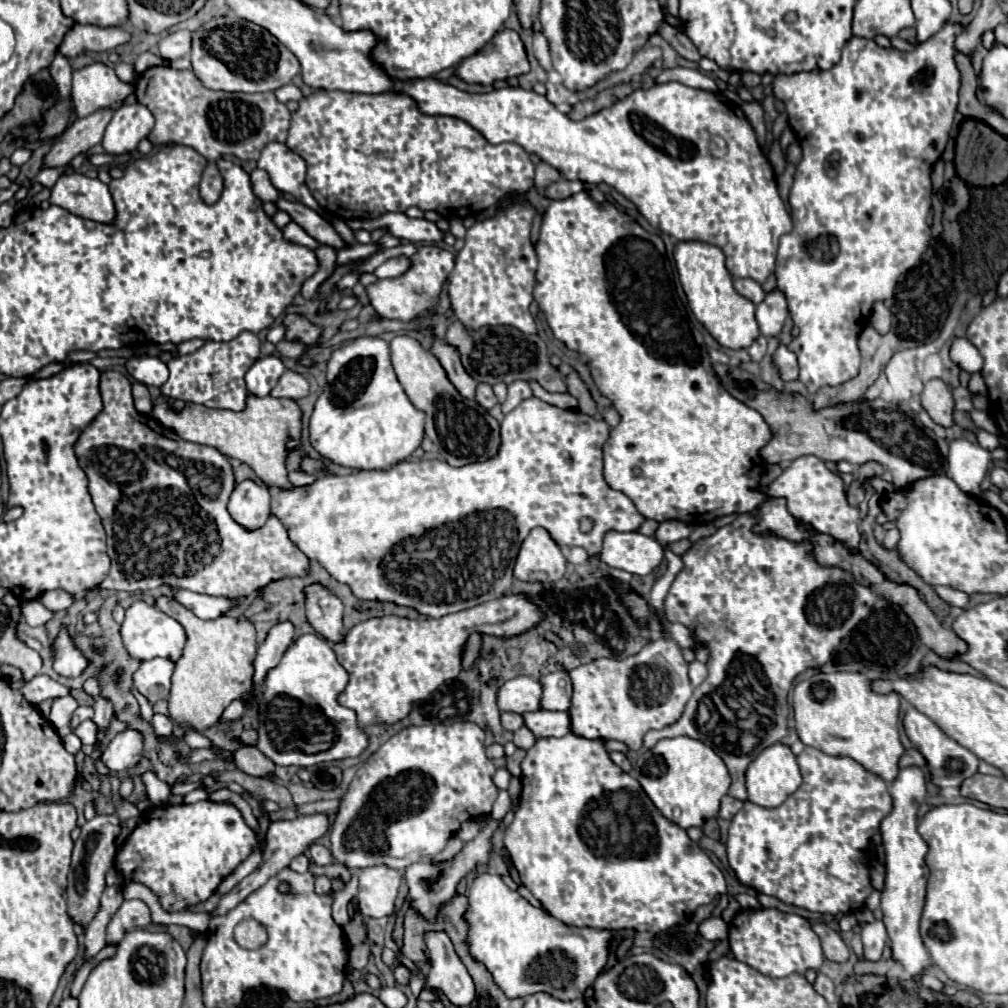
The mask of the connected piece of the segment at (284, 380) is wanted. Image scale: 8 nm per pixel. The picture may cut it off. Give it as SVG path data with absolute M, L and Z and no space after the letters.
M286 370L270 394L274 398L300 400L300 398L306 398L308 396L308 390L310 390L308 380L302 374L292 372L292 370Z

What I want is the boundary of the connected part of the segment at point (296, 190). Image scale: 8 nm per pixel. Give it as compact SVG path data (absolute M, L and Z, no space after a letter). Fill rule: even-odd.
M270 142L270 146L264 146L262 156L258 160L258 168L266 170L270 174L272 184L286 194L292 194L298 202L306 204L308 208L320 212L322 208L312 198L310 190L306 188L306 162L292 152L286 144Z

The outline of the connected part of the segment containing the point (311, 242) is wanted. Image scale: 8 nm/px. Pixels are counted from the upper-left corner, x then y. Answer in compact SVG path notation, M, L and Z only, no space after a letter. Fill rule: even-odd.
M290 222L284 230L282 230L282 234L284 234L284 238L288 240L288 242L292 242L292 244L300 244L300 246L306 246L306 248L310 248L310 250L316 250L320 244L314 240L314 238L310 238L298 224L294 224L294 222Z

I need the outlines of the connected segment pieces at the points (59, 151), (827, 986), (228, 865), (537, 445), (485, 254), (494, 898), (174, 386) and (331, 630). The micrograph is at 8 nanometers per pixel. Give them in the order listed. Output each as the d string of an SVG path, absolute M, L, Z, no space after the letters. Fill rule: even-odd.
M102 108L86 118L78 118L62 138L58 138L44 158L44 166L50 168L62 168L66 166L76 154L88 152L92 146L102 142L104 128L108 126L110 118L114 114L114 108Z
M818 972L818 978L816 978L816 982L814 982L814 988L816 988L816 992L818 992L820 996L826 998L828 1004L834 1004L834 1002L838 1000L836 994L834 994L834 984L832 984L832 980L830 980L826 974Z
M196 802L178 806L158 806L128 836L116 854L116 868L126 880L142 882L158 898L164 910L180 912L192 904L208 900L222 878L226 878L256 844L254 830L244 822L232 804Z
M532 396L524 402L520 402L510 414L504 416L502 424L500 424L500 438L502 438L502 446L498 448L498 454L486 462L472 462L460 468L450 466L444 460L418 460L418 462L398 462L394 464L390 470L362 470L358 474L350 474L350 476L334 476L334 474L326 474L326 476L318 476L316 482L312 486L304 486L304 488L294 488L294 490L272 490L272 514L276 518L280 518L284 522L284 526L288 528L290 540L310 558L320 562L338 582L348 584L352 588L352 592L362 598L362 600L380 600L380 602L394 602L400 606L408 606L418 610L424 616L430 618L440 618L452 612L460 612L472 606L478 606L482 602L494 600L498 596L504 594L504 590L508 590L512 586L512 568L514 568L514 560L516 554L520 550L520 544L524 542L524 538L528 536L528 532L536 526L542 526L550 532L550 536L562 546L580 546L584 548L590 556L598 556L600 548L602 548L602 538L606 532L616 530L616 532L636 532L642 522L646 520L634 506L634 502L618 492L612 490L604 476L602 476L602 446L610 436L610 426L604 420L596 420L580 410L564 410L564 408L556 408L548 402L542 402L540 398ZM582 518L590 518L594 522L590 532L582 532L580 530L580 520Z
M518 200L508 204L506 208L498 210L496 216L476 222L468 228L464 238L464 248L458 252L456 266L448 276L448 298L456 320L460 320L466 330L478 330L482 326L514 326L524 334L536 332L536 322L528 310L534 290L534 274L538 266L538 258L534 252L534 244L530 240L530 228L534 218L534 208L526 200Z
M476 876L468 890L468 904L470 910L466 912L466 922L470 926L470 954L486 964L494 982L508 998L530 996L536 992L548 992L560 1000L582 998L608 962L610 930L570 928L548 912L534 908L518 892L510 890L500 876Z
M242 332L238 334L238 338L232 338L230 342L206 342L200 350L166 362L170 378L160 390L166 396L178 396L184 402L194 402L214 409L242 411L248 396L244 374L258 360L258 354L260 354L260 340L256 334L250 332Z
M320 584L306 588L306 616L312 628L332 644L344 642L342 602Z

